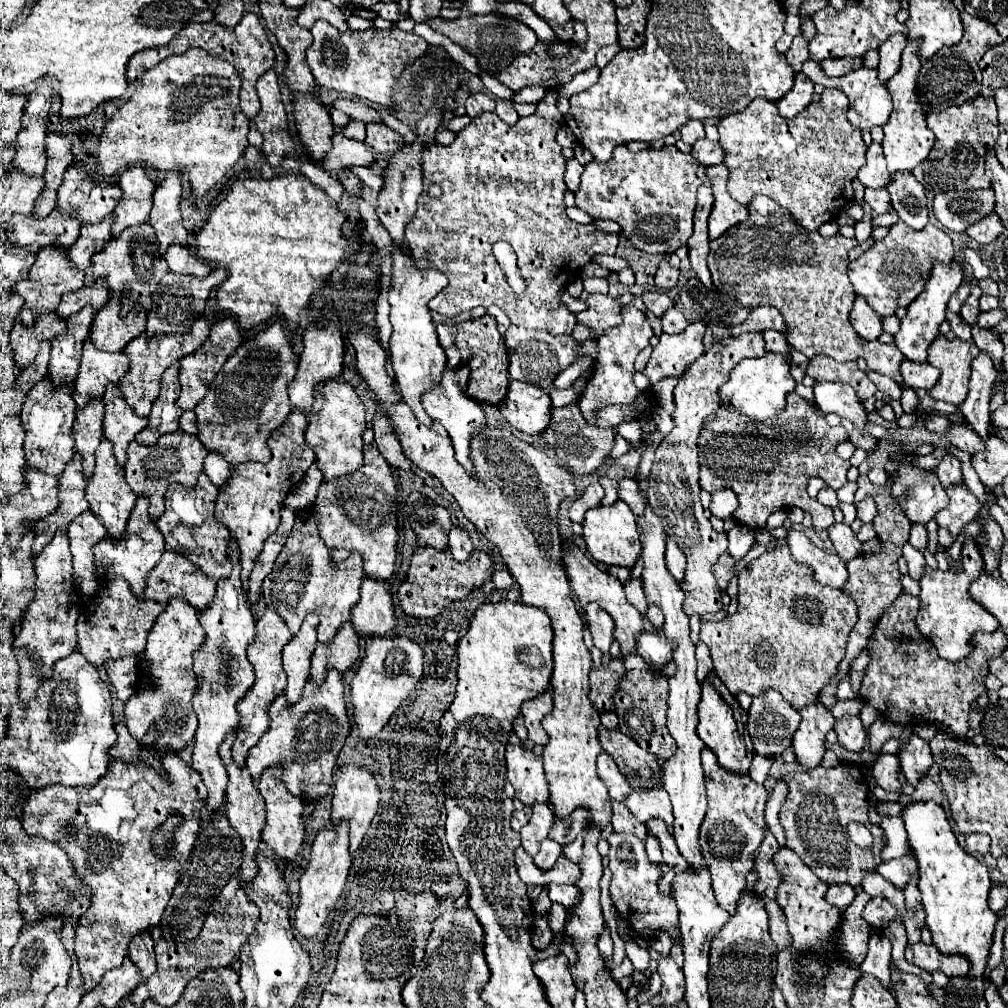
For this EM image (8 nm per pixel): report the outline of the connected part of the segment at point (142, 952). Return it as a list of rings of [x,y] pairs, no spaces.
[[[142,932],[132,938],[130,950],[128,950],[130,960],[140,968],[142,978],[148,978],[150,974],[156,972],[156,960],[154,960],[154,940],[148,932]]]

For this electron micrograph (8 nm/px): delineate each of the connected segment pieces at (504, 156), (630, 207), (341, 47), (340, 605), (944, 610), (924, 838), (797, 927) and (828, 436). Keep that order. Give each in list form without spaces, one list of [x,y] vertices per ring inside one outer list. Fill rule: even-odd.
[[[550,88],[550,90],[546,90],[544,98],[538,102],[536,112],[534,112],[532,116],[520,118],[514,126],[504,124],[504,122],[496,116],[496,112],[486,112],[486,114],[474,118],[474,120],[470,122],[470,126],[466,126],[462,132],[458,132],[456,140],[454,140],[450,146],[430,144],[428,148],[424,148],[424,152],[422,152],[422,182],[424,182],[424,192],[418,196],[418,212],[414,214],[414,218],[412,218],[412,220],[408,222],[408,226],[406,226],[406,246],[410,248],[412,258],[416,258],[416,264],[418,264],[420,270],[422,270],[422,268],[436,268],[438,272],[442,272],[442,274],[448,276],[448,286],[428,302],[432,310],[436,310],[436,312],[440,312],[440,314],[444,314],[444,316],[454,316],[454,314],[458,314],[458,312],[462,312],[462,310],[472,310],[472,308],[476,308],[476,306],[490,306],[490,304],[496,304],[496,306],[500,306],[500,308],[504,310],[504,314],[506,314],[506,316],[510,318],[510,322],[516,324],[516,326],[534,328],[534,330],[536,330],[536,328],[546,328],[546,330],[552,332],[552,334],[572,334],[572,330],[574,330],[574,326],[576,326],[576,318],[574,318],[574,314],[560,302],[560,292],[568,286],[568,282],[572,282],[574,278],[578,278],[578,276],[576,276],[578,270],[580,270],[582,266],[586,266],[586,264],[592,260],[594,254],[614,254],[614,250],[616,250],[616,246],[618,246],[618,234],[600,232],[600,230],[596,230],[592,224],[590,224],[590,226],[588,226],[588,224],[576,224],[576,222],[572,222],[572,220],[566,216],[566,212],[564,212],[564,192],[566,192],[566,184],[564,184],[564,162],[566,162],[566,160],[564,160],[564,156],[562,156],[562,148],[560,148],[558,142],[556,142],[556,132],[558,132],[558,128],[564,124],[564,118],[562,118],[562,114],[560,114],[558,108],[556,108],[556,100],[558,100],[558,92]],[[430,182],[436,182],[436,184],[440,184],[440,188],[442,188],[442,196],[440,196],[438,200],[430,200],[430,198],[426,196],[426,190],[428,190],[428,184],[430,184]],[[498,240],[506,240],[506,242],[514,248],[514,252],[516,252],[516,256],[518,256],[518,268],[520,268],[520,272],[522,272],[522,276],[524,276],[524,280],[526,280],[526,292],[524,292],[522,296],[516,296],[516,294],[512,292],[512,288],[508,286],[508,282],[506,282],[506,278],[504,278],[504,272],[500,270],[500,266],[498,266],[498,262],[496,262],[496,258],[494,258],[494,254],[492,254],[492,244],[498,242]]]
[[[618,146],[608,162],[590,162],[584,166],[580,188],[576,190],[576,208],[584,210],[592,218],[614,220],[622,226],[622,234],[630,244],[648,254],[674,254],[680,246],[686,246],[692,234],[692,216],[696,208],[696,190],[702,184],[696,176],[698,162],[680,152],[676,146],[670,148],[648,148],[642,152],[630,152],[626,146]]]
[[[316,20],[310,28],[314,42],[306,50],[306,62],[318,84],[326,88],[334,88],[338,92],[348,92],[380,106],[392,106],[392,90],[400,72],[418,56],[422,56],[428,48],[426,40],[416,36],[414,32],[402,30],[350,30],[340,32],[332,28],[326,20]]]
[[[312,510],[296,514],[296,524],[286,538],[286,544],[272,568],[264,578],[262,594],[268,608],[278,608],[278,614],[288,624],[290,632],[296,634],[304,614],[316,612],[320,618],[318,624],[318,642],[334,640],[336,632],[344,622],[350,620],[350,608],[360,600],[360,584],[364,578],[360,554],[352,554],[346,562],[332,564],[328,548],[324,546]]]
[[[968,536],[968,538],[964,538],[964,544],[962,544],[960,570],[946,570],[946,572],[942,572],[940,568],[932,570],[932,568],[926,566],[926,570],[924,570],[922,578],[920,578],[920,596],[918,596],[918,598],[920,598],[920,612],[918,612],[918,616],[916,616],[916,626],[920,628],[920,632],[922,632],[924,636],[932,638],[934,646],[938,648],[938,654],[944,656],[944,658],[950,660],[950,662],[958,662],[958,660],[962,660],[962,658],[968,656],[968,652],[970,652],[970,638],[972,638],[974,632],[994,632],[994,630],[998,628],[996,618],[994,618],[986,608],[982,608],[982,606],[970,596],[970,592],[968,592],[970,584],[972,584],[982,572],[984,572],[984,560],[982,560],[982,556],[980,556],[980,550],[976,548],[976,540]]]
[[[910,802],[904,806],[900,818],[904,820],[912,854],[920,866],[918,888],[922,892],[922,906],[926,906],[926,926],[932,932],[934,946],[944,954],[968,956],[972,964],[970,976],[982,976],[988,962],[994,924],[998,920],[988,908],[988,890],[992,886],[988,868],[960,848],[944,808],[936,802]],[[936,914],[952,916],[936,918]]]
[[[780,846],[774,854],[776,870],[780,872],[780,884],[776,890],[776,902],[786,914],[786,924],[792,934],[792,948],[796,954],[810,952],[810,950],[822,950],[830,944],[830,936],[836,932],[840,922],[840,910],[834,908],[824,900],[824,894],[828,886],[808,868],[804,866],[802,858],[792,852],[786,846]]]
[[[796,392],[788,394],[784,412],[768,424],[750,428],[744,426],[744,422],[734,424],[734,418],[736,414],[722,410],[720,406],[712,416],[704,420],[698,438],[700,486],[708,492],[730,486],[738,496],[734,520],[748,528],[762,530],[772,512],[798,506],[806,508],[804,512],[812,516],[814,530],[828,530],[834,524],[834,516],[832,510],[824,508],[831,507],[808,496],[806,486],[812,476],[820,476],[830,488],[842,488],[848,482],[846,472],[850,468],[850,462],[838,458],[836,454],[836,446],[848,440],[846,430],[842,426],[828,426],[826,420],[816,414],[810,402],[806,402]]]

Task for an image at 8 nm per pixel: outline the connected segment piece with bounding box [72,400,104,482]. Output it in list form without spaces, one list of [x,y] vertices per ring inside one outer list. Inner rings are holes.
[[[92,400],[84,412],[76,412],[76,420],[72,426],[72,438],[76,442],[76,452],[84,458],[82,472],[84,480],[88,482],[92,478],[92,468],[94,468],[94,452],[102,442],[102,414],[104,414],[104,404],[98,400]]]

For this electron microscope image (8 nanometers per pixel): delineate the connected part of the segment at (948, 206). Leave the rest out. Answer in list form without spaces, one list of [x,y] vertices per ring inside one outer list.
[[[994,190],[942,192],[934,196],[932,212],[936,220],[950,232],[964,232],[968,224],[978,222],[994,208]]]

